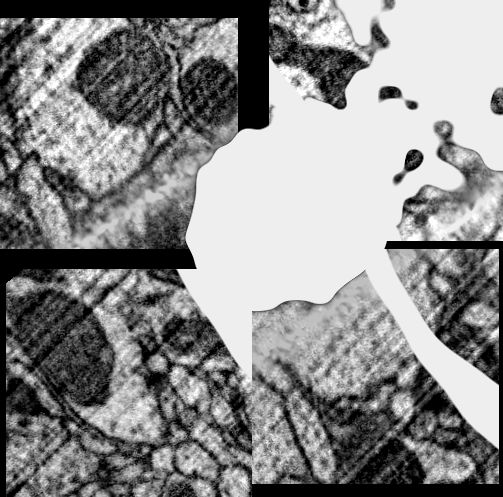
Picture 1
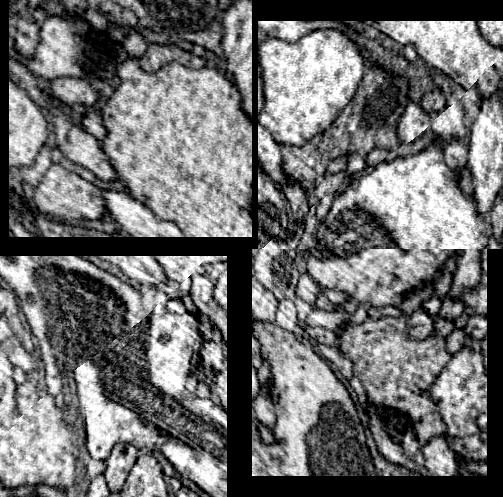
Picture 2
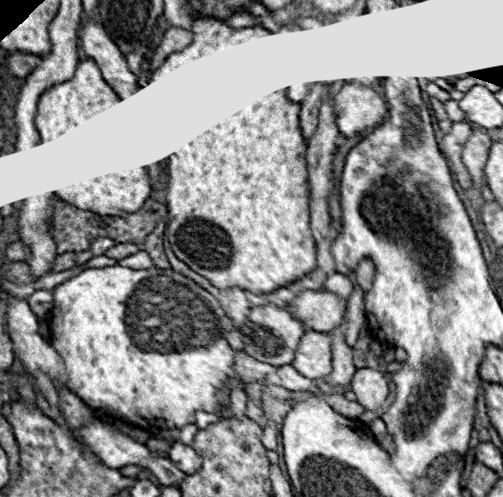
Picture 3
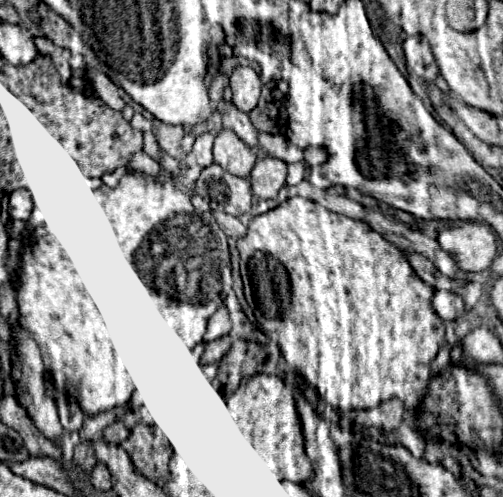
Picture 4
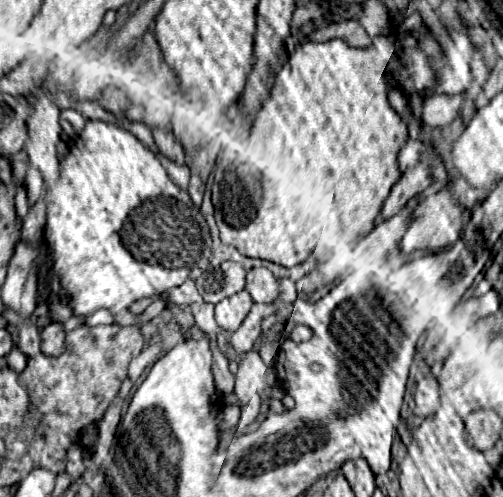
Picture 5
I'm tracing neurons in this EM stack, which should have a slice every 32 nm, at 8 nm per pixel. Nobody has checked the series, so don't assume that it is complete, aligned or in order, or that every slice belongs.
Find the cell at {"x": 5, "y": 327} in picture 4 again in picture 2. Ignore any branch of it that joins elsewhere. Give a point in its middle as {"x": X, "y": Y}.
{"x": 499, "y": 215}

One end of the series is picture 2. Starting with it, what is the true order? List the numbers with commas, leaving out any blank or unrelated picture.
2, 1, 5, 3, 4

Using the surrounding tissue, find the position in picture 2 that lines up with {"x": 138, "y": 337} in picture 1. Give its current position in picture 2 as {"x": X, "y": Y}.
{"x": 273, "y": 442}

